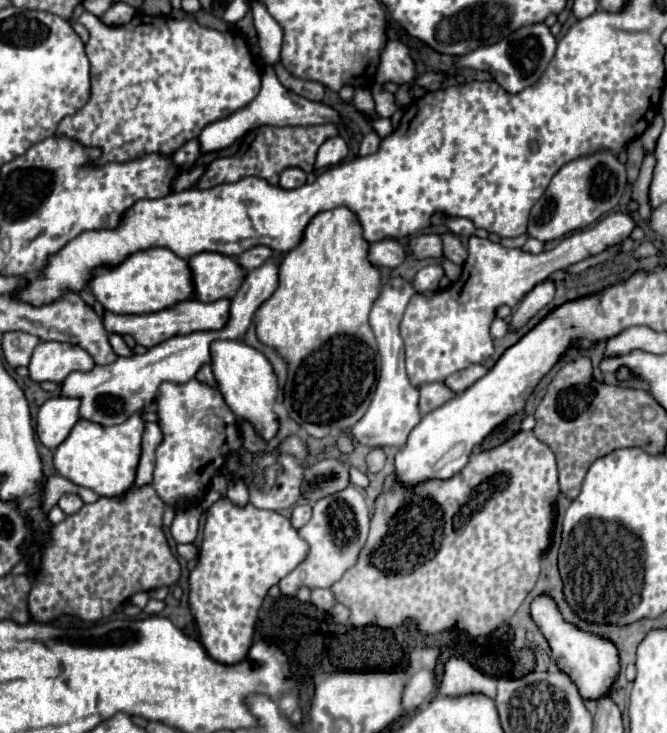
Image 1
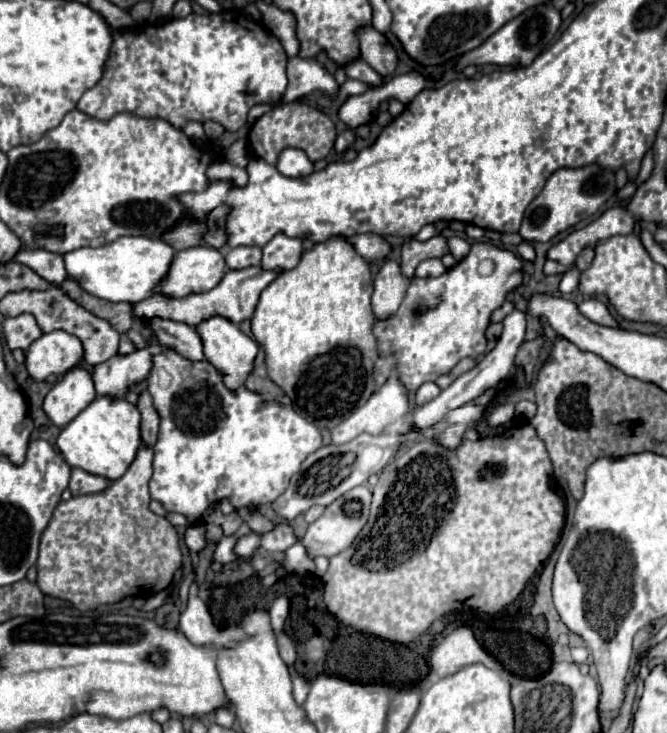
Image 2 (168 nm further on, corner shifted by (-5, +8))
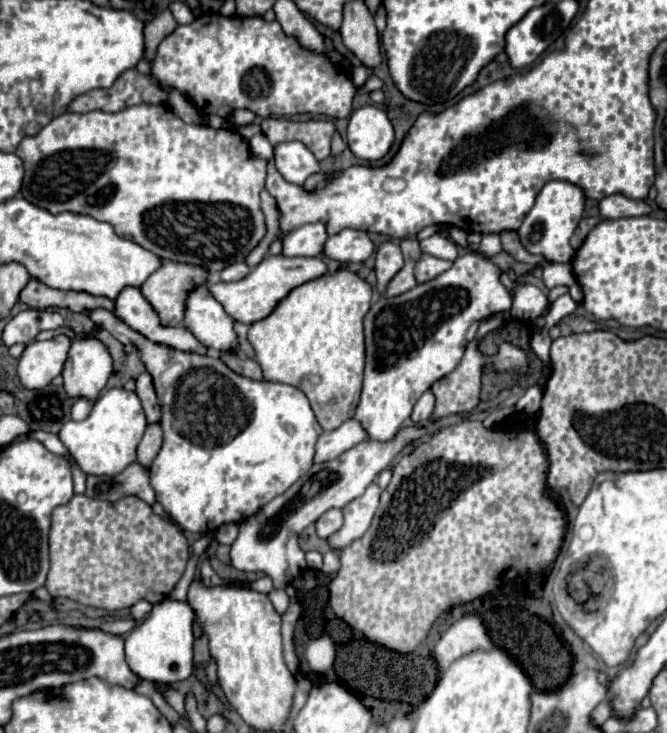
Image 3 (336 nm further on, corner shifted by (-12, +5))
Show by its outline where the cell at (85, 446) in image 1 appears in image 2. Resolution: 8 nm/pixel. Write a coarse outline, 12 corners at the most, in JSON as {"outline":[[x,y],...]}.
{"outline":[[95,398],[61,430],[71,468],[117,480],[141,444],[131,402]]}

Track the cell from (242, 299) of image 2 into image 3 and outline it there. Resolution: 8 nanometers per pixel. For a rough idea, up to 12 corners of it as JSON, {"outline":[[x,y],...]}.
{"outline":[[320,257],[262,259],[210,285],[240,323],[266,319],[292,289],[328,273]]}

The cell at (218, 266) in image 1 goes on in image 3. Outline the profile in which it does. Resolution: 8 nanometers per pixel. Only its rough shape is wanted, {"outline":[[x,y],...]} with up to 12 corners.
{"outline":[[168,261],[140,285],[162,325],[178,327],[202,267]]}

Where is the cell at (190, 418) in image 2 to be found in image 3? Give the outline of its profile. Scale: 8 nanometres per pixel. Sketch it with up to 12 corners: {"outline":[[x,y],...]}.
{"outline":[[112,311],[154,379],[156,501],[206,535],[312,467],[308,397]]}

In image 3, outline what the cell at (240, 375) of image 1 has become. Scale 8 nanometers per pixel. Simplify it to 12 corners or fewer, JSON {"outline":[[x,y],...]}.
{"outline":[[208,285],[188,291],[184,327],[206,347],[236,349],[234,321]]}

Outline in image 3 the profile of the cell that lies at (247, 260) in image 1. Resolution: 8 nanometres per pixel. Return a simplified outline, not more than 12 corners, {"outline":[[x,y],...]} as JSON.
{"outline":[[234,263],[220,273],[224,283],[240,281],[250,273],[246,263]]}

